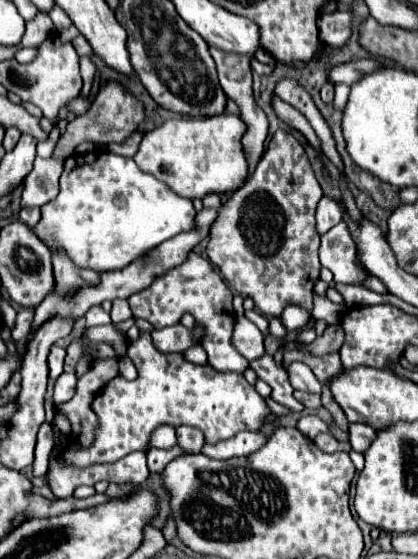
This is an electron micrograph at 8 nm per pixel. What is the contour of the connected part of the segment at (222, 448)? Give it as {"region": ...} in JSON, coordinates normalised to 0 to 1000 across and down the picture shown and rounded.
{"region":[[[581,771],[533,792],[514,792],[514,796],[490,792],[481,810],[505,821],[553,821],[553,818],[610,810],[620,800],[634,796],[634,789],[639,789],[639,782],[624,771]]]}

